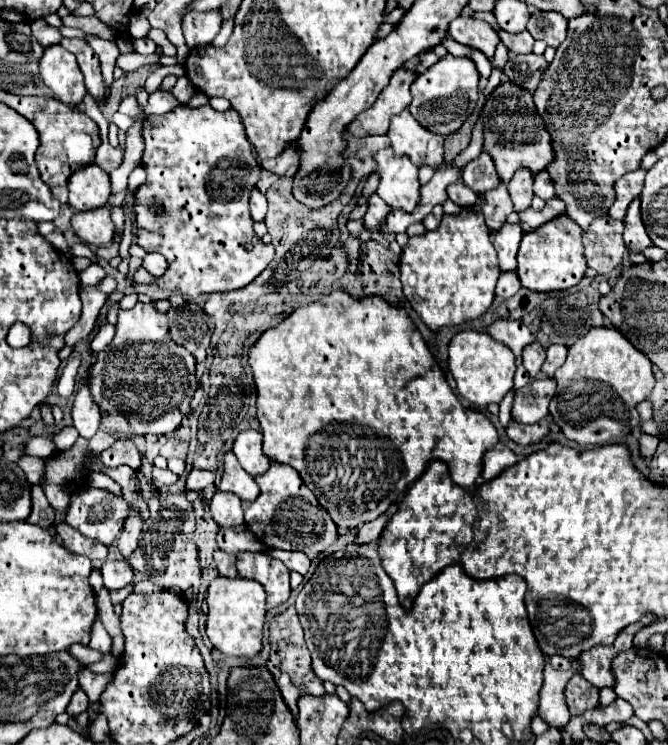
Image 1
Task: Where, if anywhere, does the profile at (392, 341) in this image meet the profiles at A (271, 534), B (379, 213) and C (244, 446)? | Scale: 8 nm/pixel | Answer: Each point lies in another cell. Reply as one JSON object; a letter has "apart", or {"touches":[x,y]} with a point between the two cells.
{"A":{"touches":[308,489]},"B":"apart","C":{"touches":[262,448]}}

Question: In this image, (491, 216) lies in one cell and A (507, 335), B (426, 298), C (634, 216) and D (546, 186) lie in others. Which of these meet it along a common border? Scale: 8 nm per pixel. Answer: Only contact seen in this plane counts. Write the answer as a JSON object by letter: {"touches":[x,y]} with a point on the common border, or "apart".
{"A":"apart","B":{"touches":[481,216]},"C":"apart","D":"apart"}

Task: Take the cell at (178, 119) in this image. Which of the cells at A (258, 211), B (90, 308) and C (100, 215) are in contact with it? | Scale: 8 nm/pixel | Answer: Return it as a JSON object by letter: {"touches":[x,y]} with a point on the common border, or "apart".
{"A":{"touches":[249,205]},"B":"apart","C":"apart"}

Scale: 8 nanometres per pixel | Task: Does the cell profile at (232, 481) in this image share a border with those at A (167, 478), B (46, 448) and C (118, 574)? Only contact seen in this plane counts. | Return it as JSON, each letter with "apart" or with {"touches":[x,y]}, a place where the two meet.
{"A":"apart","B":"apart","C":"apart"}

